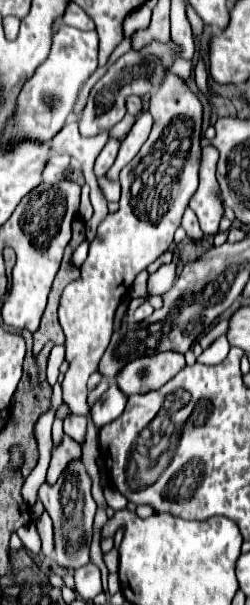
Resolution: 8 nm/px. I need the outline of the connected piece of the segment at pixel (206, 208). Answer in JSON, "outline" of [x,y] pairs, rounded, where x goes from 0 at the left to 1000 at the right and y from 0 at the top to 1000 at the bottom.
{"outline":[[[852,240],[812,243],[796,312],[756,336],[756,342],[796,359],[796,369],[804,369],[804,379],[820,388],[860,388],[876,382],[876,365],[892,359],[892,332],[884,332],[868,296],[860,296],[868,266],[876,266],[868,246]]]}

